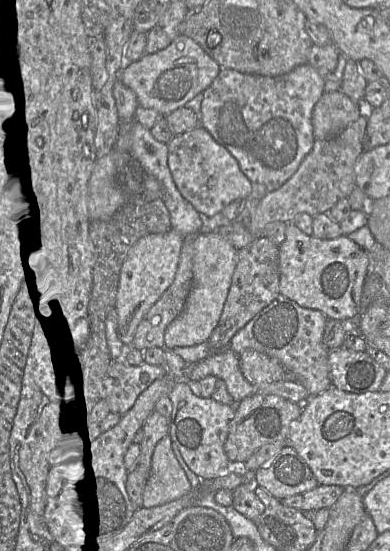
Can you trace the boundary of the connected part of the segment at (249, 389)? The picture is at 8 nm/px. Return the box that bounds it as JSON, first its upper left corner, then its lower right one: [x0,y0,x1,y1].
[183,348,256,404]

